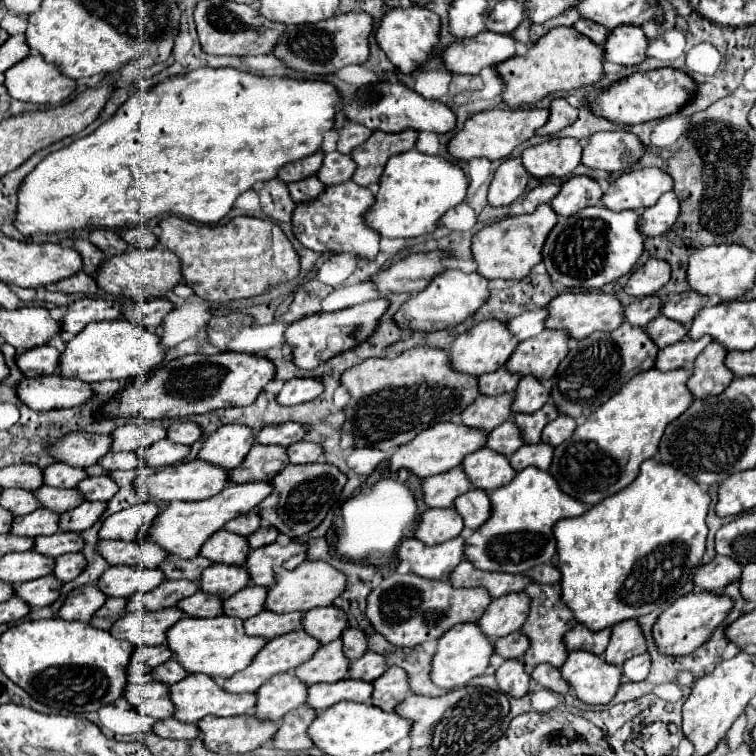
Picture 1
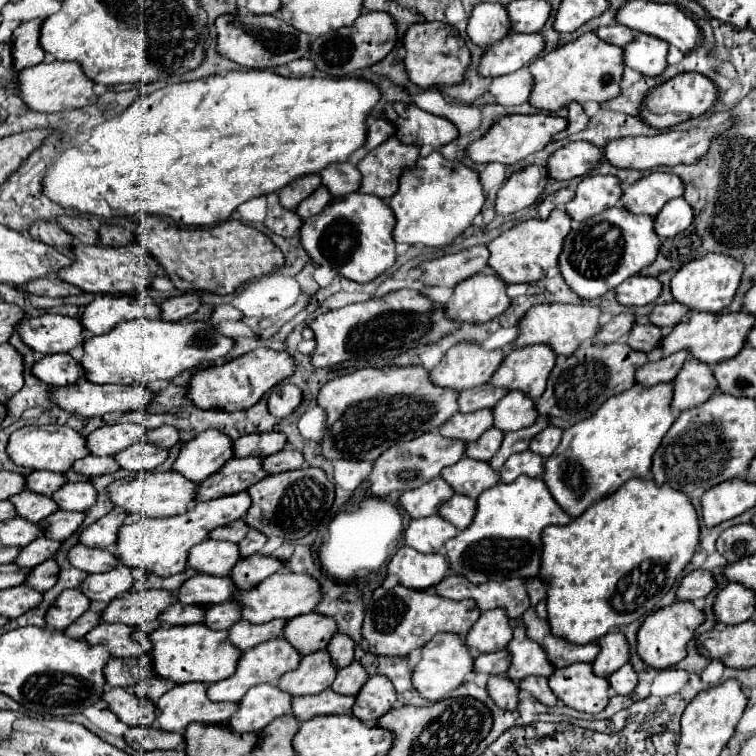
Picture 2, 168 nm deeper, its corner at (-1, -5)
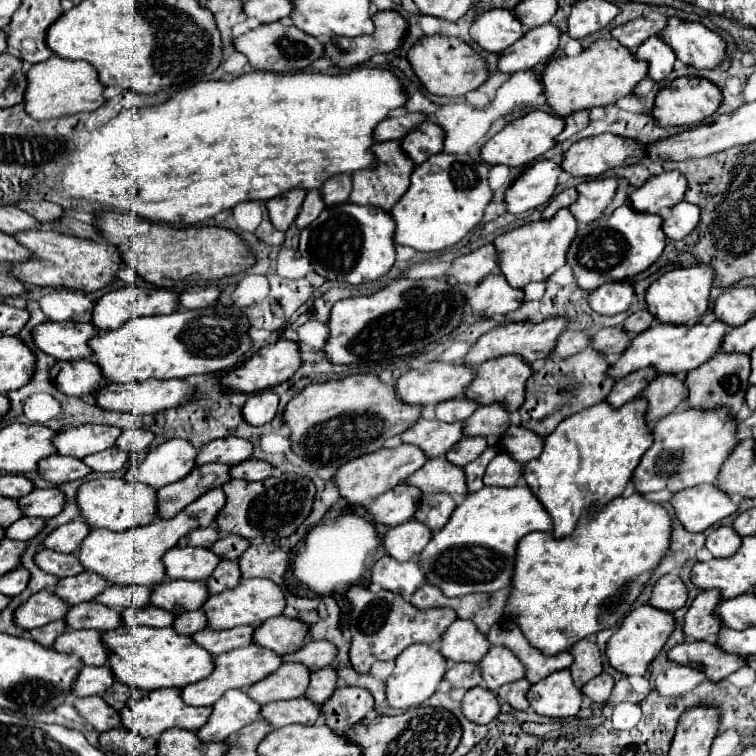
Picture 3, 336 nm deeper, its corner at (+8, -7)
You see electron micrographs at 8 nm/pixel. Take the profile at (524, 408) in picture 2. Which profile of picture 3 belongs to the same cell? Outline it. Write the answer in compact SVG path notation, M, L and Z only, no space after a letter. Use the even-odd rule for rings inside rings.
M490 403L490 405L480 405L472 413L472 417L464 421L464 435L500 439L508 427L510 427L510 413L500 403Z

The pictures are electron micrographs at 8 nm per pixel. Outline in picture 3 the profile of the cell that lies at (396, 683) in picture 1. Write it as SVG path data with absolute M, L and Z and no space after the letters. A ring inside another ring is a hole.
M338 687L334 697L322 705L322 713L330 729L344 733L348 727L364 719L374 709L374 697L362 687Z

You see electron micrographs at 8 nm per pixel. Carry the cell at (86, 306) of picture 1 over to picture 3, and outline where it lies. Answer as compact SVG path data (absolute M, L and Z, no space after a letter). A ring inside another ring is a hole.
M126 285L102 295L92 309L92 325L98 331L118 329L138 315L160 315L176 311L176 291L172 289L144 289Z

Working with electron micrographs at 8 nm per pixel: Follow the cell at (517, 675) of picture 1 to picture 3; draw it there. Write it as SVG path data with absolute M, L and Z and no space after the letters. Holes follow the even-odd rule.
M472 687L462 699L464 715L474 723L490 723L500 713L500 701L488 687Z

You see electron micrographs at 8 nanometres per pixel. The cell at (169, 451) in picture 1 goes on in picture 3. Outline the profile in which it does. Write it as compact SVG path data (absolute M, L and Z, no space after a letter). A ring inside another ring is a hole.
M118 447L112 449L104 449L96 455L88 455L82 459L88 467L92 467L96 473L112 473L112 471L120 471L130 463L130 453Z

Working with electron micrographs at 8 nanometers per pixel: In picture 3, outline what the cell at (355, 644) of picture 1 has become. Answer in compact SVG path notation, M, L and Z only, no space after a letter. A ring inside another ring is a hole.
M310 641L308 645L304 645L304 649L300 649L300 653L286 655L284 661L298 661L304 663L310 671L320 671L322 667L332 665L336 653L336 645L330 645L328 641Z

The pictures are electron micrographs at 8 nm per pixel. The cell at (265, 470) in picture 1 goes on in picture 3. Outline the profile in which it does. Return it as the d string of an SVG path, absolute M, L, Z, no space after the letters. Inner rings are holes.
M220 463L200 465L188 477L184 477L184 481L176 481L158 491L158 515L174 517L206 491L222 487L228 481L232 481L228 465Z

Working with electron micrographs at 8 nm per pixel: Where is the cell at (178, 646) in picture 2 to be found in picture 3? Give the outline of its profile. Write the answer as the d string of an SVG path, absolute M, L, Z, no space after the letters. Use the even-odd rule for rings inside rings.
M122 625L112 631L102 633L102 641L108 647L108 663L116 679L124 681L132 689L154 691L162 687L186 687L214 671L214 657L208 655L192 637L180 635L174 627L154 629L154 627L128 627Z

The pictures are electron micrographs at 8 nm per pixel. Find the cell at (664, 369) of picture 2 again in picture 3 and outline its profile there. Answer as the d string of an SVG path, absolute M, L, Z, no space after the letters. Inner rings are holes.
M646 367L646 369L640 369L640 371L634 371L622 379L616 381L612 393L608 395L608 403L612 407L622 407L624 403L632 401L632 399L638 399L640 393L650 385L650 381L656 377L656 369L654 367Z

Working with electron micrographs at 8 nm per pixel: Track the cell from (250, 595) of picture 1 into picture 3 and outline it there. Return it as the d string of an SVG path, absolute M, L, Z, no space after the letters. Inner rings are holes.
M196 609L196 611L186 611L186 613L180 613L172 625L178 633L182 635L194 635L202 629L208 627L208 617L204 613L204 609Z

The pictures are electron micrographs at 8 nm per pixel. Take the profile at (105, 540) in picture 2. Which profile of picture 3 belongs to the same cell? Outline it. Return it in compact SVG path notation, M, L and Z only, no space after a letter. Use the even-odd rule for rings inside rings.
M80 517L76 521L70 521L68 525L62 525L60 529L52 531L44 539L44 547L60 551L60 553L76 553L80 549L80 541L84 541L90 531L92 529L88 527L88 523Z

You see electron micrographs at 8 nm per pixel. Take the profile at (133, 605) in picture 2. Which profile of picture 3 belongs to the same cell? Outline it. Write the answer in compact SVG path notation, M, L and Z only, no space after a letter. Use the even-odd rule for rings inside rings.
M88 601L80 605L72 605L66 613L66 619L70 629L98 629L98 631L110 631L118 629L122 625L122 613L114 611L98 601Z

